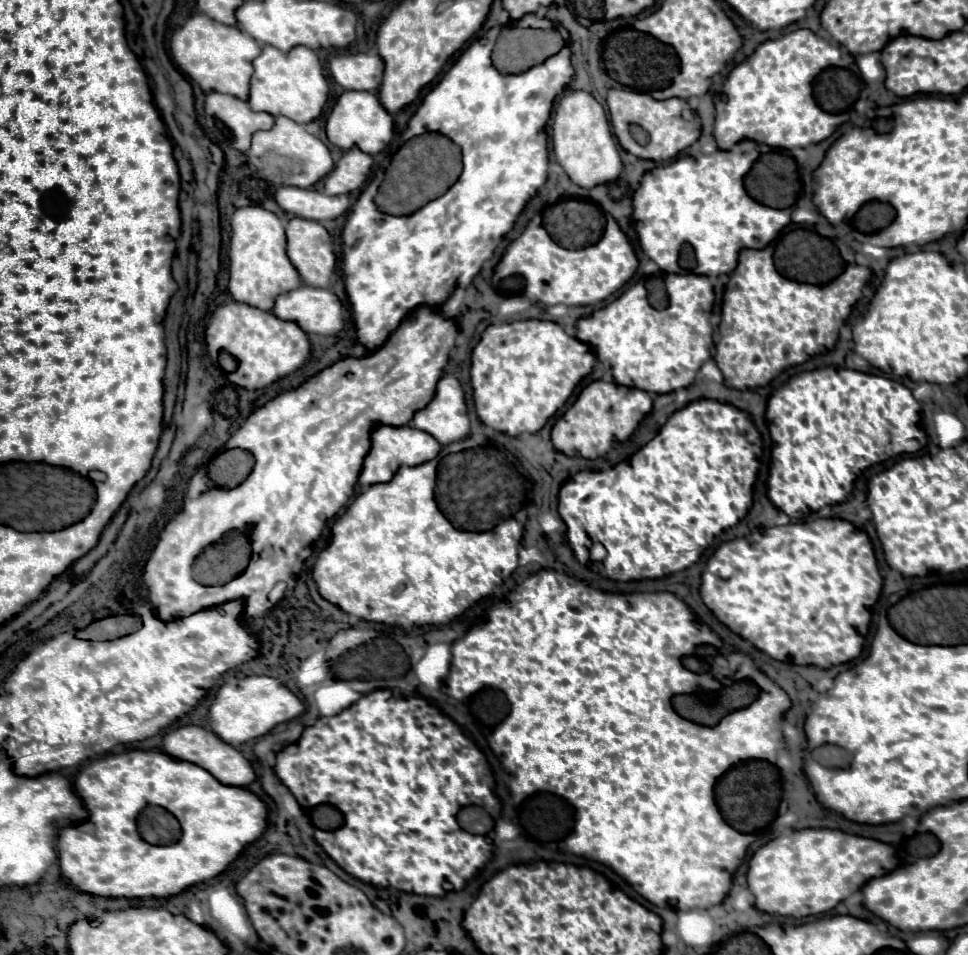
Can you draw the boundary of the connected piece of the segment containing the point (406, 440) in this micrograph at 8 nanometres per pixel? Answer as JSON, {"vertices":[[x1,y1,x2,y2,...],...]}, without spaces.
{"vertices":[[380,426,372,434,372,450,368,452,364,460,364,468,360,474,360,484,364,488,378,484,378,482,388,482,392,480,394,472,406,464,406,466,418,466,428,460,434,460,440,452,440,442,434,436,428,436,428,432,420,432,418,428,412,426]]}

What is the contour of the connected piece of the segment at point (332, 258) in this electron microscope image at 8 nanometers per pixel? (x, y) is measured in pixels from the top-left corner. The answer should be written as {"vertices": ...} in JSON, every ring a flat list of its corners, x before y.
{"vertices":[[292,218,286,226,288,256,304,284,328,288,336,268,336,254,328,230,320,222]]}

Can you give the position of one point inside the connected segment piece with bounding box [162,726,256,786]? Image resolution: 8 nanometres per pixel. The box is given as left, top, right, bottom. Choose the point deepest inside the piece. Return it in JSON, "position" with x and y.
{"position":[195,744]}

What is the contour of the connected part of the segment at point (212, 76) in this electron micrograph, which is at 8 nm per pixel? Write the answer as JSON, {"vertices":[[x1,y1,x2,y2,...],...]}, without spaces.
{"vertices":[[192,14,190,20,172,36,172,56,178,68,188,74,204,92,224,92,248,100,248,80,252,78,252,60,260,54,260,44,240,32,236,26,224,26,204,14]]}

